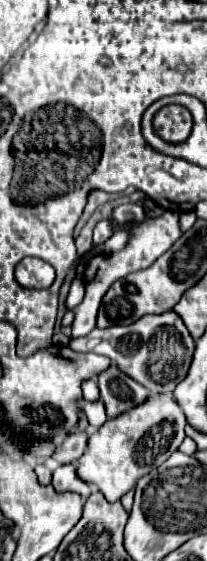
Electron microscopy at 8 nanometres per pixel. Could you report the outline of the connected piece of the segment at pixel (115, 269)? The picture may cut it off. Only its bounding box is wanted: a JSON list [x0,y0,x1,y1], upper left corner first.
[73,212,181,338]

